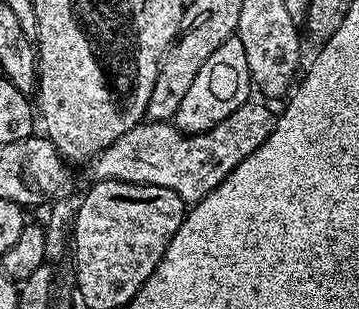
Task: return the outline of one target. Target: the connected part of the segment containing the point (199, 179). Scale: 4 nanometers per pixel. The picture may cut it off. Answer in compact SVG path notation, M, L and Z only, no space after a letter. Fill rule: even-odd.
M249 101L234 109L226 121L218 121L208 131L197 135L185 135L171 122L153 123L141 121L134 129L126 129L114 145L102 149L87 164L86 170L93 180L113 179L123 183L162 185L162 189L174 189L185 204L197 203L225 179L258 145L262 145L276 128L277 112L271 111L264 101Z

